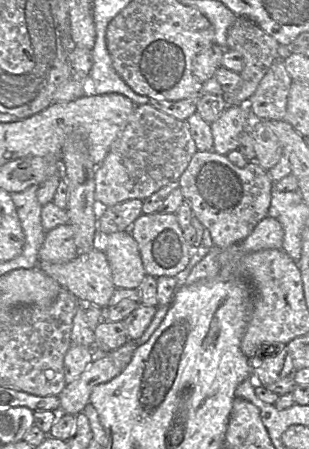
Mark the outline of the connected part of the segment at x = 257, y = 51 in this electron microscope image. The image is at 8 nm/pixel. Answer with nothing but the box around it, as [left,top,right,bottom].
[226,17,279,107]

